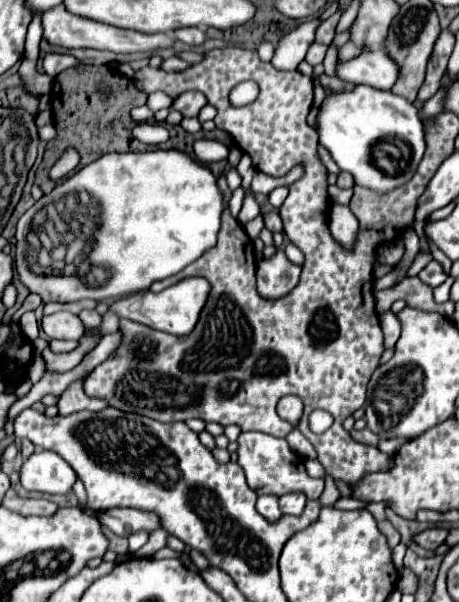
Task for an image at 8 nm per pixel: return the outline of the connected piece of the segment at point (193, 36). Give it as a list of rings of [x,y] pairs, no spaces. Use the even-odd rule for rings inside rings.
[[[190,26],[190,28],[176,30],[176,32],[174,32],[174,38],[180,40],[180,42],[184,42],[184,44],[196,46],[196,44],[202,44],[202,42],[204,42],[206,32],[204,32],[204,28],[194,28],[194,26]]]

